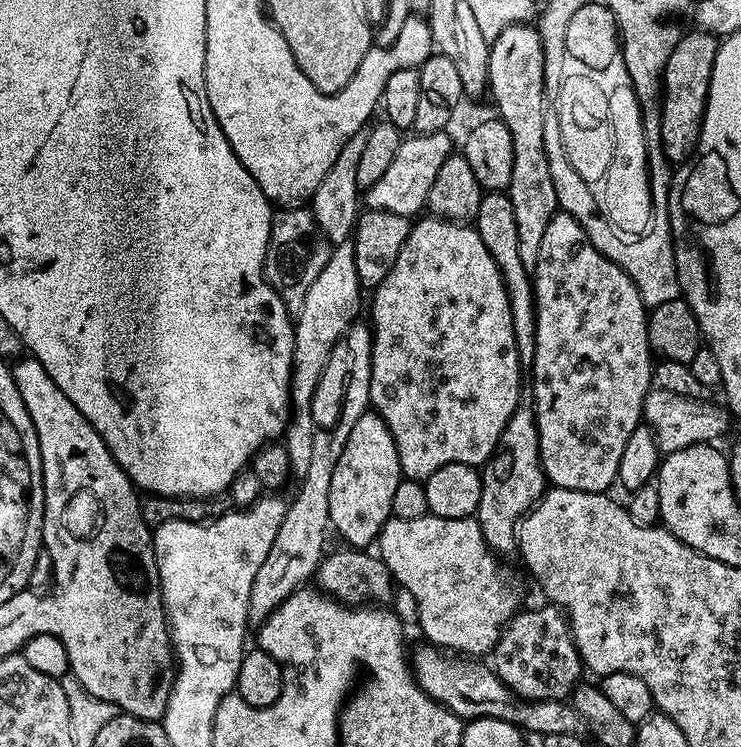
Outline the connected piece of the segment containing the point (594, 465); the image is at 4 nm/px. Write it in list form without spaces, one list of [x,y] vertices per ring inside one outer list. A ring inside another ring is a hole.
[[[557,210],[554,218],[550,218],[550,226],[546,226],[546,235],[542,237],[542,250],[538,254],[538,262],[532,277],[532,292],[536,295],[536,349],[534,362],[530,366],[532,372],[532,396],[536,409],[536,425],[538,426],[538,446],[540,461],[547,483],[553,488],[566,490],[582,490],[583,492],[607,493],[611,484],[617,483],[618,466],[622,462],[622,450],[626,450],[626,442],[630,434],[642,423],[644,399],[654,387],[654,353],[648,341],[648,314],[642,298],[638,294],[638,286],[622,269],[614,266],[610,258],[606,258],[586,238],[586,230],[568,212]]]

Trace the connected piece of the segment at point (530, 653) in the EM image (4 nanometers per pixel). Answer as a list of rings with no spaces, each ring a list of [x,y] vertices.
[[[555,606],[547,607],[532,608],[529,612],[517,611],[500,632],[496,647],[490,653],[490,664],[501,682],[522,699],[567,701],[576,685],[581,683],[580,672],[583,673],[585,667],[583,661],[580,660],[580,651],[576,648],[572,637],[572,626],[567,616]]]

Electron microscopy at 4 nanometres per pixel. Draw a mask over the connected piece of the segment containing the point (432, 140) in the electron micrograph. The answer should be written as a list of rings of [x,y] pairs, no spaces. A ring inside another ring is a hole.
[[[447,131],[412,134],[401,139],[398,154],[394,154],[394,162],[390,162],[386,174],[374,182],[362,196],[363,203],[374,210],[390,210],[390,214],[402,214],[409,218],[425,211],[430,186],[434,186],[434,178],[438,178],[438,170],[446,158],[453,155],[452,140]]]

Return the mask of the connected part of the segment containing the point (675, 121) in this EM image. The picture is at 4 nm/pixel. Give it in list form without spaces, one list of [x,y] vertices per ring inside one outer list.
[[[699,30],[685,31],[674,46],[664,67],[662,77],[662,103],[660,125],[662,126],[662,150],[674,166],[685,164],[696,152],[704,111],[708,105],[710,78],[716,61],[717,37]]]

